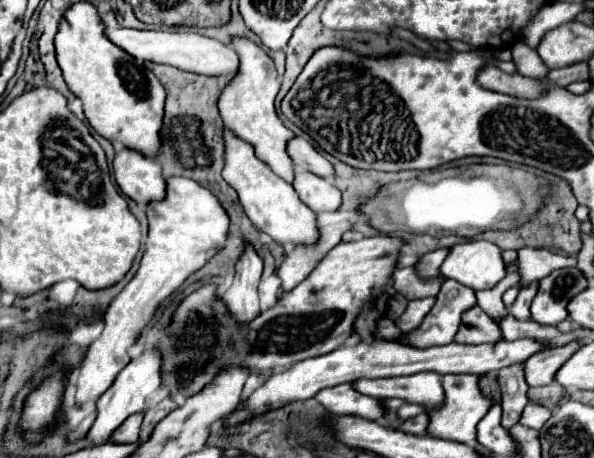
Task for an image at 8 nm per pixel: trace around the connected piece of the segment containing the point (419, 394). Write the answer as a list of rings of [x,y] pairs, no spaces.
[[[425,371],[409,377],[387,377],[387,379],[355,379],[351,381],[353,389],[375,399],[399,397],[407,403],[425,405],[427,411],[443,403],[441,375]]]

